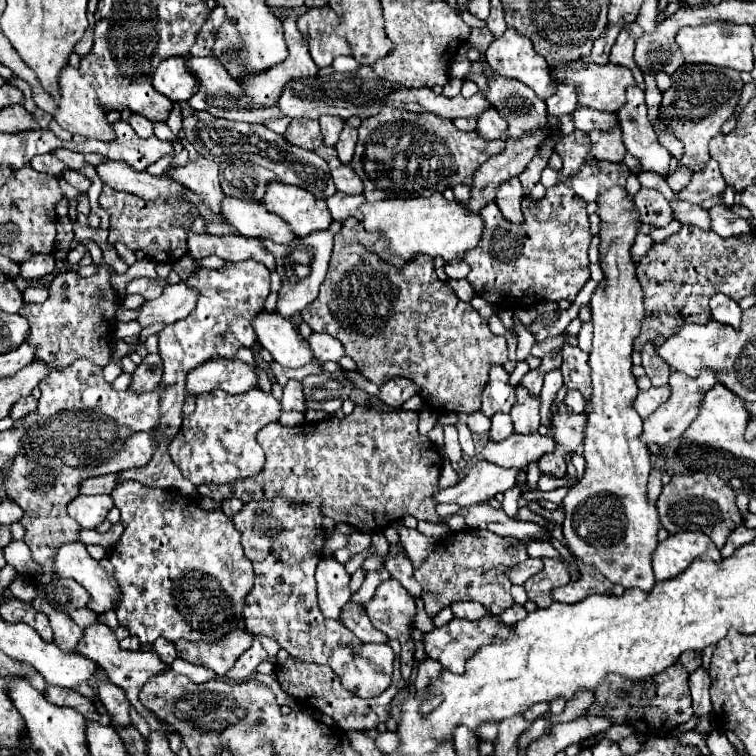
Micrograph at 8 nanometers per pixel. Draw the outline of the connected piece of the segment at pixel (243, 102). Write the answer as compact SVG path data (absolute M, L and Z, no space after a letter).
M189 57L187 65L195 73L195 77L199 79L199 91L189 99L189 105L193 111L209 111L209 113L223 117L223 119L249 121L249 123L265 123L267 119L283 117L283 113L277 107L269 107L267 113L251 113L247 109L251 99L245 95L243 87L235 79L231 79L231 75L223 69L223 65L219 65L219 61L215 61L213 57Z

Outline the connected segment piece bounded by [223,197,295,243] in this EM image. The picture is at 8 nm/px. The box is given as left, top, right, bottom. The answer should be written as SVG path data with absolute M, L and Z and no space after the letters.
M229 197L223 201L223 215L233 227L239 229L241 235L259 239L263 237L275 243L287 243L295 239L291 227L281 221L281 217L269 213L263 203L247 203Z

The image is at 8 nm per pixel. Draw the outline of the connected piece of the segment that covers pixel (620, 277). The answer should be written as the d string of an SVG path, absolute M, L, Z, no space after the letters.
M615 185L611 189L601 189L597 197L597 215L601 219L599 231L599 265L605 273L603 281L597 285L591 297L591 311L593 311L593 351L589 355L591 377L593 377L593 413L589 415L587 437L585 437L585 461L587 469L579 485L569 489L563 499L565 505L565 523L563 535L569 543L569 549L581 557L585 563L595 565L609 581L623 585L625 589L639 587L643 591L651 591L655 585L653 569L651 569L651 555L657 547L657 531L661 527L657 509L647 505L647 479L651 471L649 449L639 441L639 431L643 429L643 421L639 413L633 409L633 401L637 397L637 379L631 373L631 351L633 339L641 331L641 321L645 317L643 307L643 291L635 275L635 261L631 259L631 245L641 227L641 215L635 209L633 199L629 197L627 189Z

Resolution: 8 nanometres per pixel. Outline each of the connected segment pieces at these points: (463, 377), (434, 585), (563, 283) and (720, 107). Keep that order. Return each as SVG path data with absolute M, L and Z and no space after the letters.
M347 219L343 223L343 229L335 235L335 249L327 277L317 299L303 309L301 319L313 331L323 331L339 339L345 353L357 363L357 371L367 381L383 385L393 377L405 377L423 389L421 397L433 409L467 415L479 411L481 393L489 381L491 365L507 361L505 337L493 335L487 321L471 307L471 303L457 299L453 289L435 275L431 257L415 255L405 265L395 267L373 251L377 239L379 237L365 231L363 223L357 219Z
M463 529L457 533L449 533L443 537L433 553L423 561L423 565L415 571L415 579L423 587L423 603L429 617L435 617L443 607L455 601L477 601L491 615L501 615L505 609L513 605L513 597L509 593L511 581L505 575L507 567L513 567L525 561L527 539L515 537L499 537L487 531Z
M575 131L559 139L555 153L563 157L561 179L555 187L547 189L547 195L541 201L531 197L523 199L523 225L507 221L495 203L489 203L485 209L481 209L481 217L485 219L483 237L479 245L463 257L471 265L467 281L479 297L491 305L513 307L513 295L519 295L521 289L521 293L531 291L545 301L575 301L577 293L589 281L587 251L591 243L591 231L587 203L583 203L581 197L575 197L575 193L571 193L563 181L567 175L579 171L579 167L587 163L589 149L591 141L583 131Z
M681 65L673 73L673 85L663 95L661 121L669 125L685 145L685 155L679 161L691 171L703 169L709 157L709 141L721 133L721 125L733 115L743 89L741 73L715 65Z

